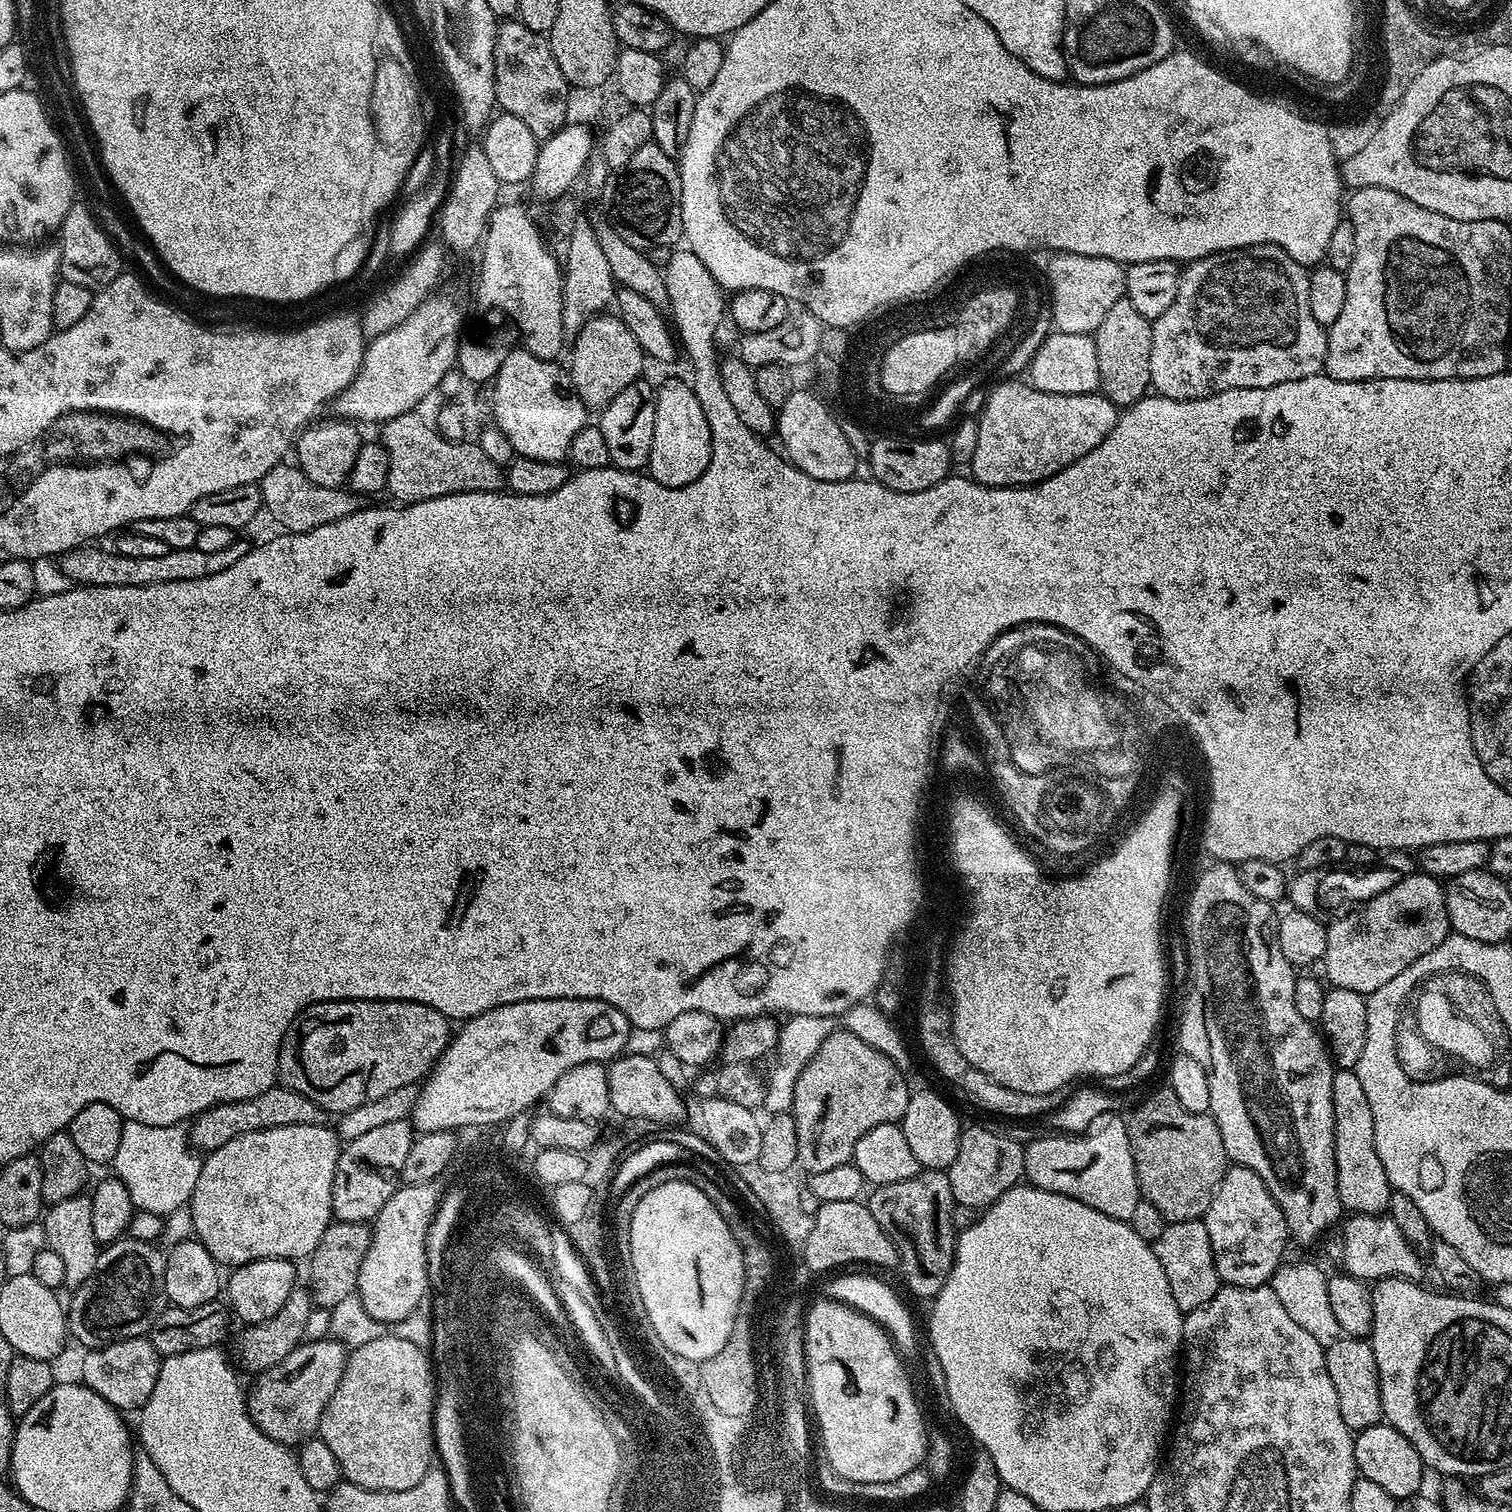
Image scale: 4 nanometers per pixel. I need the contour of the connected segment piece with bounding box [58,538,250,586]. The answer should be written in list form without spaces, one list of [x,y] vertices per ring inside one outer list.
[[[238,538],[226,550],[217,550],[205,554],[203,550],[170,550],[158,558],[130,558],[115,551],[103,552],[100,546],[81,546],[65,552],[59,557],[58,563],[67,574],[69,581],[76,586],[154,586],[166,582],[190,582],[198,578],[210,578],[210,574],[219,574],[221,570],[230,570],[238,558],[248,552],[249,541]]]

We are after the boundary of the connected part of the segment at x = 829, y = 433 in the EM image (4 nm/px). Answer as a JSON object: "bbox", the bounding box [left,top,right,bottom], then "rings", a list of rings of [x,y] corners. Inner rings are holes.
{"bbox":[775,390,858,482],"rings":[[[796,390],[778,410],[775,431],[784,443],[782,452],[795,468],[822,482],[842,482],[857,475],[858,461],[843,434],[843,423],[815,391]]]}

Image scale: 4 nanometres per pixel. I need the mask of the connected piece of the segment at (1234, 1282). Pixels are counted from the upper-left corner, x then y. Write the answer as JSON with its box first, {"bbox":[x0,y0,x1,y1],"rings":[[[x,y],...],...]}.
{"bbox":[1202,1166,1290,1288],"rings":[[[1229,1166],[1202,1219],[1206,1234],[1210,1234],[1210,1250],[1214,1254],[1214,1266],[1221,1285],[1229,1288],[1259,1288],[1271,1281],[1272,1275],[1285,1259],[1284,1247],[1290,1244],[1290,1233],[1278,1202],[1274,1202],[1270,1190],[1266,1190],[1266,1182],[1262,1182],[1254,1170]]]}

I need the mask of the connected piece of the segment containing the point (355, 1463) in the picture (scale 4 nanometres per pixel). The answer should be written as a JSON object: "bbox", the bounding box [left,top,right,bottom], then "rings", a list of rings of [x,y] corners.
{"bbox":[318,1334,437,1491],"rings":[[[385,1334],[374,1338],[374,1342],[366,1342],[360,1348],[351,1349],[348,1365],[344,1368],[342,1378],[338,1382],[338,1390],[334,1390],[334,1394],[322,1414],[318,1429],[319,1439],[324,1440],[326,1446],[330,1446],[330,1450],[334,1453],[334,1458],[338,1458],[340,1475],[345,1481],[356,1483],[366,1490],[402,1491],[416,1486],[426,1473],[434,1467],[436,1448],[432,1428],[432,1412],[435,1410],[437,1385],[434,1383],[434,1378],[432,1380],[432,1366],[434,1366],[433,1361],[425,1349],[414,1346],[414,1342],[406,1342],[406,1338],[402,1338],[399,1334],[392,1334],[392,1336]]]}

